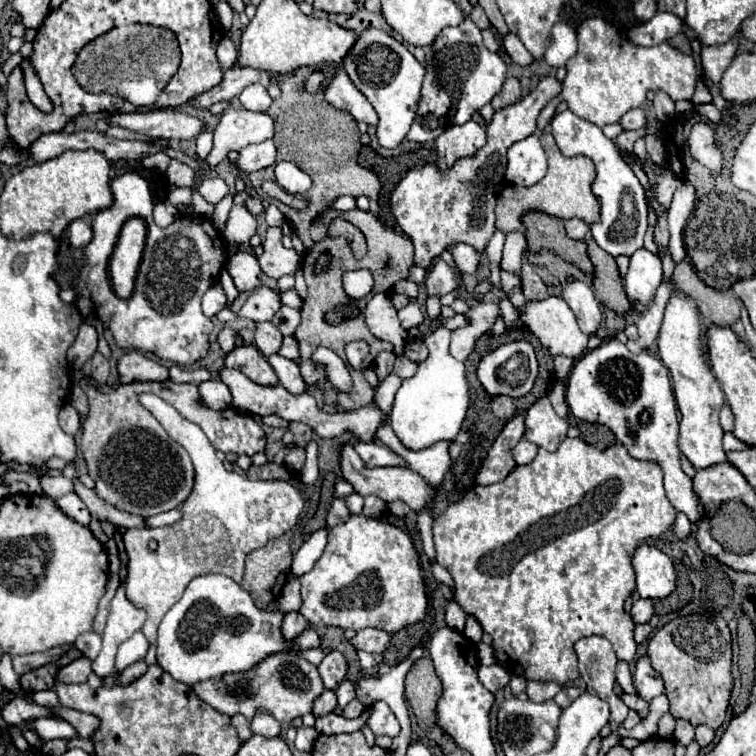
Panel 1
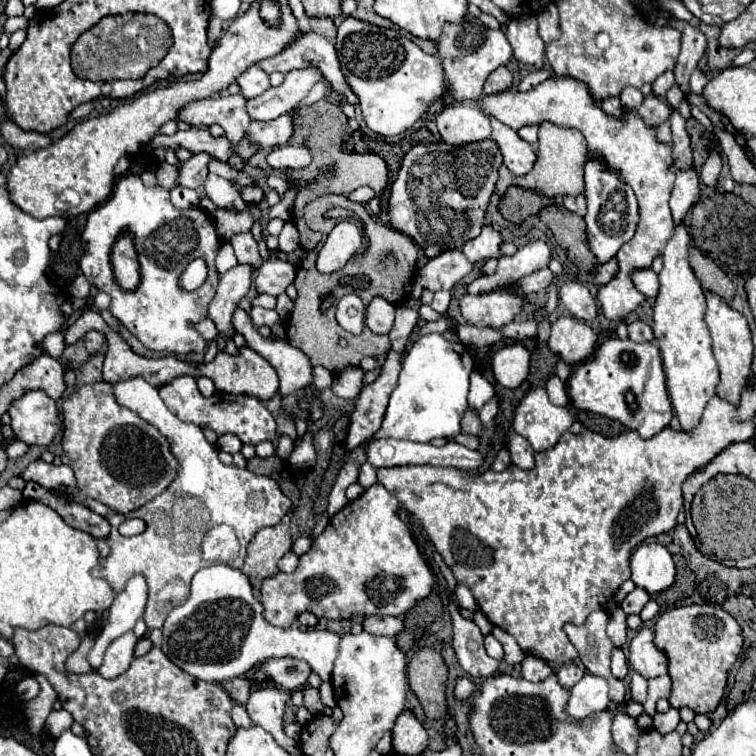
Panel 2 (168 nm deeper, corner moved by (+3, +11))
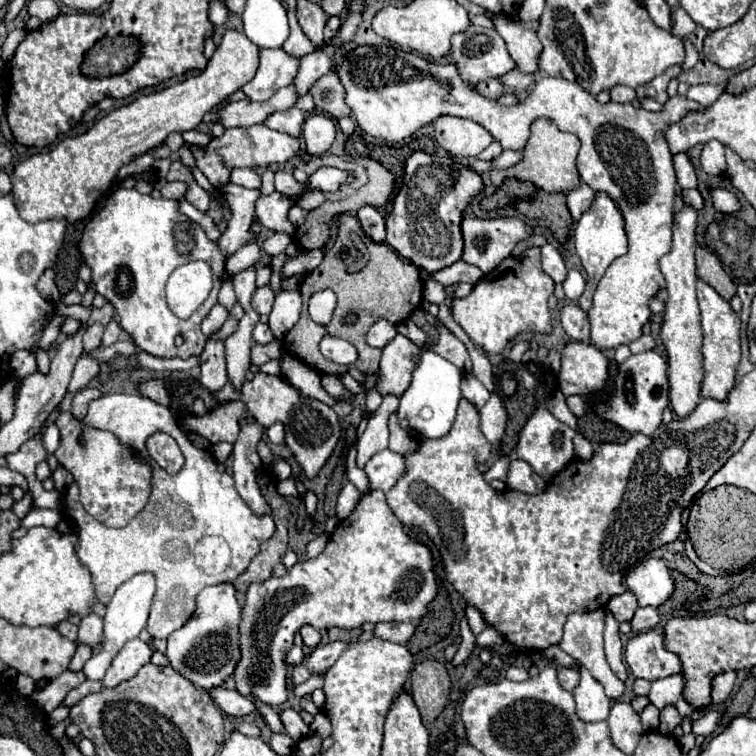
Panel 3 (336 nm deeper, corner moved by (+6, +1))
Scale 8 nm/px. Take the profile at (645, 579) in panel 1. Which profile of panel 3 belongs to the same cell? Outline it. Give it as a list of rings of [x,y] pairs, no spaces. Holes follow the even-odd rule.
[[[648,559],[625,576],[627,588],[636,595],[638,605],[658,607],[674,593],[670,569],[662,559]]]

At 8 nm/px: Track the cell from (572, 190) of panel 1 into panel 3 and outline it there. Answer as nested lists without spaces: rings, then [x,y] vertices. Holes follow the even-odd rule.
[[[536,119],[532,123],[532,135],[524,147],[524,159],[510,167],[510,169],[494,169],[490,171],[492,185],[502,185],[506,177],[514,177],[520,181],[530,181],[538,189],[548,193],[568,193],[580,185],[580,175],[576,169],[576,157],[580,151],[580,139],[572,133],[560,131],[552,121],[548,119]]]

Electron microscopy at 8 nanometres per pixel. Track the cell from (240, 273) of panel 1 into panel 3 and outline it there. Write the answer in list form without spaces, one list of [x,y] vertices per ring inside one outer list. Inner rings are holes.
[[[210,337],[204,353],[200,355],[200,385],[210,389],[210,391],[218,391],[226,385],[228,375],[226,375],[226,347],[224,341]]]

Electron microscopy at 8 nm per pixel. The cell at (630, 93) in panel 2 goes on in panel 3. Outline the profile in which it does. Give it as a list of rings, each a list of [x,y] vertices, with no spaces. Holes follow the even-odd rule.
[[[614,87],[612,91],[610,91],[610,95],[612,95],[612,101],[616,101],[616,103],[632,103],[634,99],[636,99],[636,91],[634,89],[630,89],[630,87]]]

